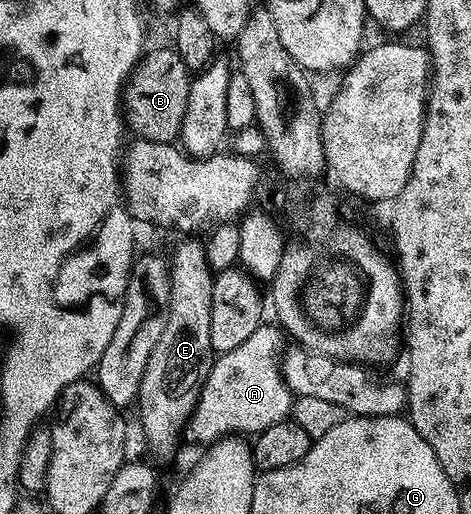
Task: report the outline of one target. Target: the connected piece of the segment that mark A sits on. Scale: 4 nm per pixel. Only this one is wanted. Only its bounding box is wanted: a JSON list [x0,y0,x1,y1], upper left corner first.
[183,326,295,445]

